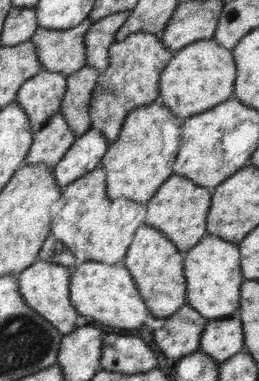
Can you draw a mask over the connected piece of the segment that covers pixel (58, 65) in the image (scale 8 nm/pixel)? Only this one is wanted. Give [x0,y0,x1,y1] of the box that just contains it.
[31,18,94,75]

